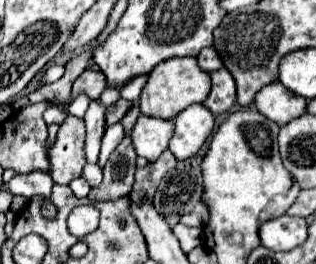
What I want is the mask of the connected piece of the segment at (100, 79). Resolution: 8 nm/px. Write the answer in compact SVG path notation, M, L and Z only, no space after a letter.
M86 69L72 87L72 97L76 97L80 91L84 91L90 99L98 99L100 93L106 87L106 75L102 75L102 71L94 71L94 69Z

